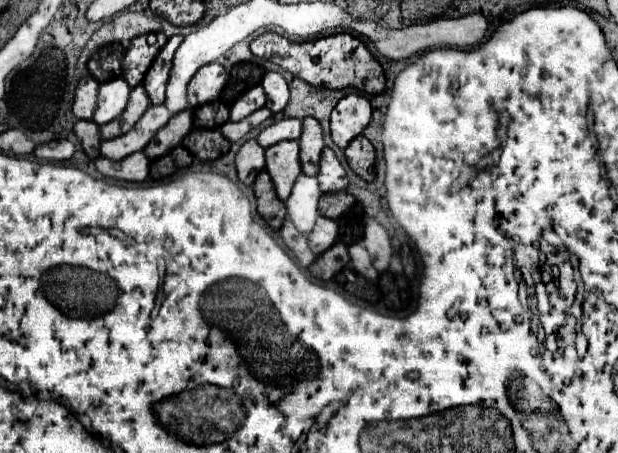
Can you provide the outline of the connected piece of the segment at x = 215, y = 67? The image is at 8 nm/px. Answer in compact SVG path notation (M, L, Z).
M208 64L202 66L188 84L188 102L190 108L196 108L200 104L212 102L218 98L222 86L226 84L228 72L220 64Z

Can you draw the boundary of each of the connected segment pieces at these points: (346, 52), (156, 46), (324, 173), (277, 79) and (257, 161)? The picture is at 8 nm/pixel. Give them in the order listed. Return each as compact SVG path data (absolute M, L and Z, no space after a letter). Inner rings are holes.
M266 32L258 36L252 44L252 54L278 64L280 68L292 72L296 78L308 82L310 86L318 88L358 88L368 92L370 96L382 94L386 88L386 76L382 72L382 66L372 58L372 54L366 50L364 44L358 44L358 38L352 34L334 34L318 40L308 42L290 42L284 36L278 36L274 32Z
M162 32L154 34L152 42L148 40L148 36L138 36L132 40L128 52L124 54L122 60L122 70L124 70L124 80L134 88L142 82L146 70L150 68L152 60L156 58L156 54L160 52L160 48L166 44L166 36Z
M330 148L322 150L320 156L320 172L318 172L318 184L322 192L340 192L348 186L346 174L342 164L338 162L338 158L334 156L334 152Z
M266 72L262 78L262 88L266 92L266 108L270 108L274 114L288 104L290 90L278 72Z
M246 140L236 154L236 170L242 184L252 184L264 170L264 148L256 140Z

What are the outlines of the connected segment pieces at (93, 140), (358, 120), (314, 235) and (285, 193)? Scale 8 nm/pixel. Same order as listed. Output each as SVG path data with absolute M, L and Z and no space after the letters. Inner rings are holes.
M78 120L74 124L74 134L80 140L84 152L94 160L100 156L98 152L98 144L102 142L102 138L98 136L98 124L94 124L92 120Z
M348 94L336 104L330 116L330 132L340 150L344 150L358 134L362 134L370 122L370 112L372 108L368 98L358 94Z
M318 216L314 228L308 232L308 244L310 244L310 250L314 254L322 254L324 250L328 250L334 240L338 236L338 226L334 220L330 218L322 218Z
M286 140L278 142L272 148L266 148L266 170L270 168L270 176L280 200L286 200L292 192L294 180L300 176L300 156L298 142Z

